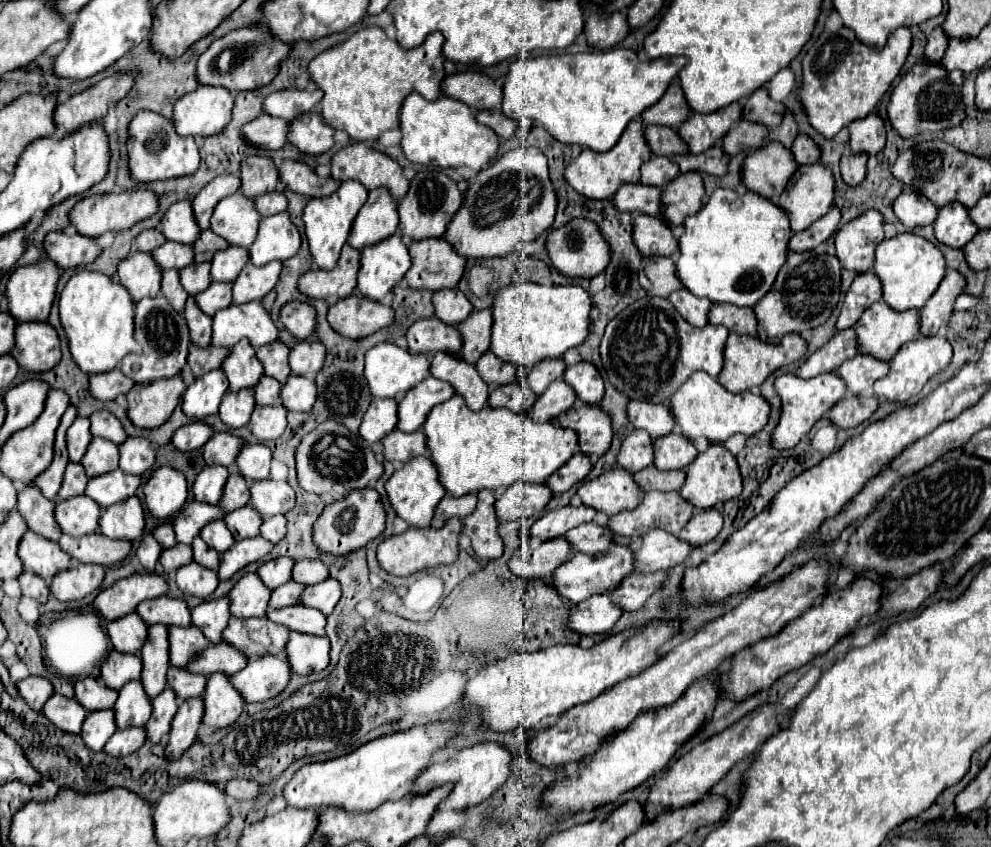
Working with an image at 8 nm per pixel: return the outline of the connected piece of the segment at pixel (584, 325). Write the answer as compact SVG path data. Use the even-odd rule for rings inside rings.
M522 282L516 286L508 286L496 292L492 304L492 344L490 352L496 354L502 362L510 362L514 366L532 368L536 362L546 358L560 358L566 350L576 348L588 338L590 330L590 294L580 286L546 286L546 284L532 284Z

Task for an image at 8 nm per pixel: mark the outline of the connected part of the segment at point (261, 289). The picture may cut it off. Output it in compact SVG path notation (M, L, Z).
M270 262L268 266L260 266L260 268L246 264L240 276L232 284L232 304L246 304L250 300L262 300L276 286L280 270L282 270L282 262Z

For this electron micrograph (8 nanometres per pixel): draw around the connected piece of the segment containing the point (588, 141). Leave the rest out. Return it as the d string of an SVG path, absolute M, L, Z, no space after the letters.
M612 48L606 52L588 54L564 54L564 56L538 56L532 60L516 60L510 64L502 92L502 114L520 120L530 118L532 122L546 128L546 132L562 144L578 144L594 152L608 152L624 132L630 120L640 116L648 106L660 100L670 82L678 76L686 58L660 58L660 60L640 60L634 50Z

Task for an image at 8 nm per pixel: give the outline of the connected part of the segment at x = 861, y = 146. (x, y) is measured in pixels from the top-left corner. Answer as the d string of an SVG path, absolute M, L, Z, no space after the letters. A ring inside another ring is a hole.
M868 114L862 120L856 120L848 126L850 130L850 150L854 154L878 154L884 148L886 142L886 130L884 120L878 114Z

